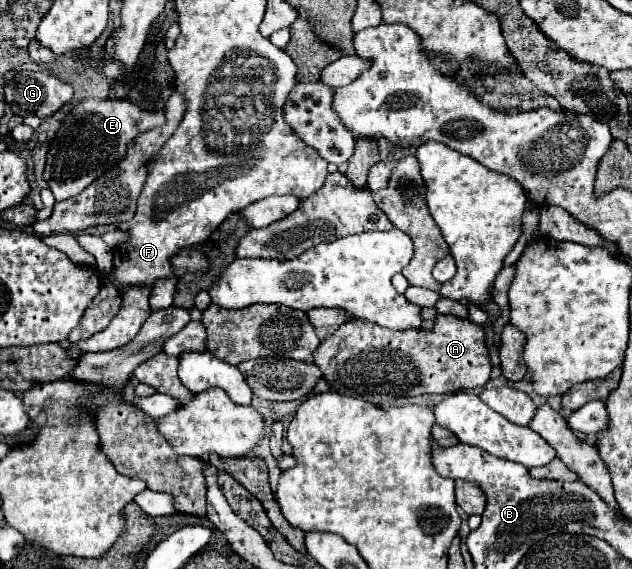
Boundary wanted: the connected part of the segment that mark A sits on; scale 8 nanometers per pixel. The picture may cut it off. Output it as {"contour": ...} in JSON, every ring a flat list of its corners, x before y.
{"contour":[[452,314,436,316,436,324,432,330,422,330,422,328,388,330,374,322,352,318,346,324,342,324,334,334,330,334,326,340,320,342,320,346,314,352,314,364,322,370,324,380,330,384,330,390,344,396,362,398,376,406,382,406,386,402,404,396,454,394,458,390,482,388,490,380,490,370,492,370,484,330,474,322,466,318,456,318]]}

